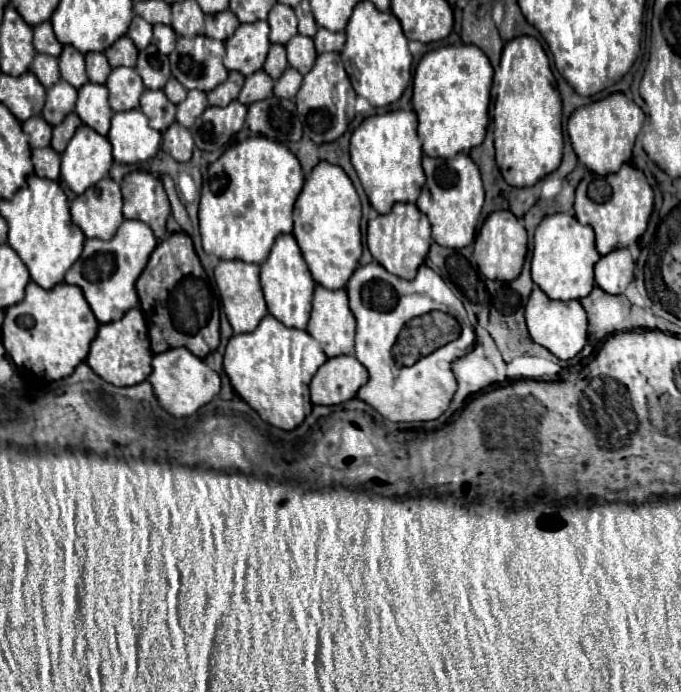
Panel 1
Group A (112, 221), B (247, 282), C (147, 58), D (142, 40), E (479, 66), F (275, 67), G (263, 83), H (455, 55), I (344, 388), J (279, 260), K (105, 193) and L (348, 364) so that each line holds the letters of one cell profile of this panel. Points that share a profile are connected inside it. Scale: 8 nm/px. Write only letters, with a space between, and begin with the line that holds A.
A K
B
C
D
E H
F
G
I L
J

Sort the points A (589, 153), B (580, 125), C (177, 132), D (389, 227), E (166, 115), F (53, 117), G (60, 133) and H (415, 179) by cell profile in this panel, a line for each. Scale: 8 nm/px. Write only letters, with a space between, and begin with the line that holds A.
A B
C
D
E
F
G
H

